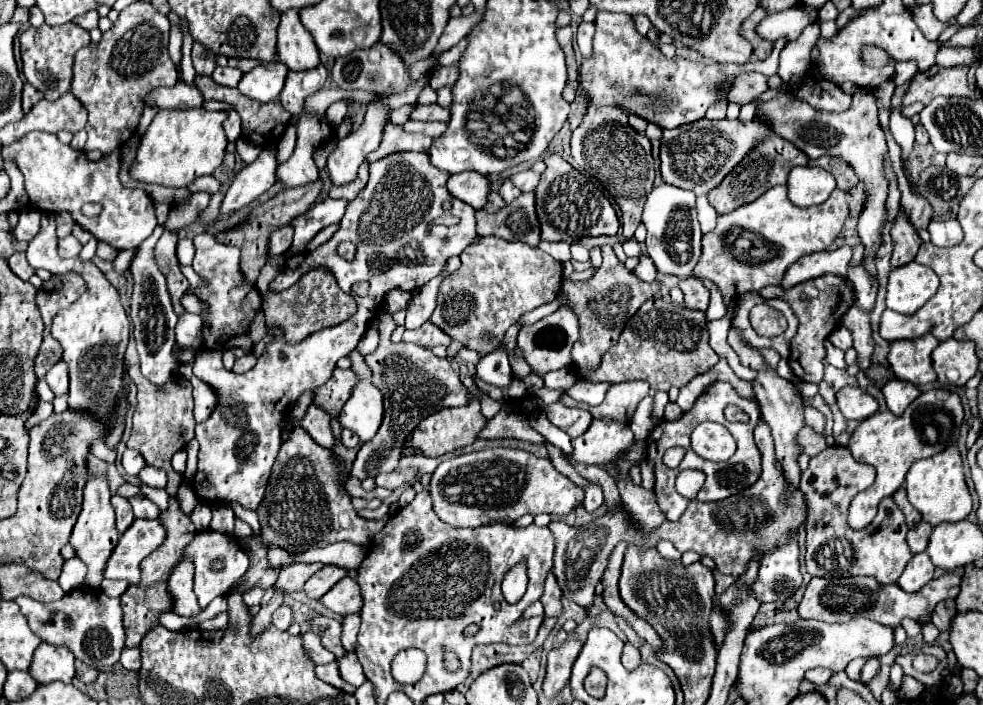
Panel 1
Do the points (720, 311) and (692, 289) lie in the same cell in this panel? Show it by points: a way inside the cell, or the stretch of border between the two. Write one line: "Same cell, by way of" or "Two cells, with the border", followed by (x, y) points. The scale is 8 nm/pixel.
Two cells, with the border (697, 278), (704, 284), (706, 289), (708, 289), (708, 291), (710, 292), (710, 303), (708, 309), (705, 312)

